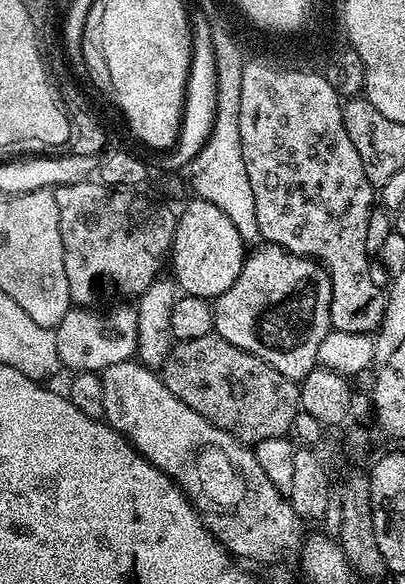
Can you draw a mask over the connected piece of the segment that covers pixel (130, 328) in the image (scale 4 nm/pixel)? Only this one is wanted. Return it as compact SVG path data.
M124 302L107 312L96 312L88 306L72 306L55 328L57 353L62 365L72 372L101 373L116 362L124 362L136 354L137 348L137 312L133 305Z

